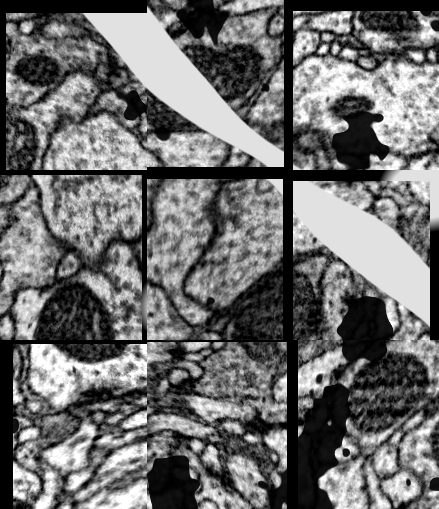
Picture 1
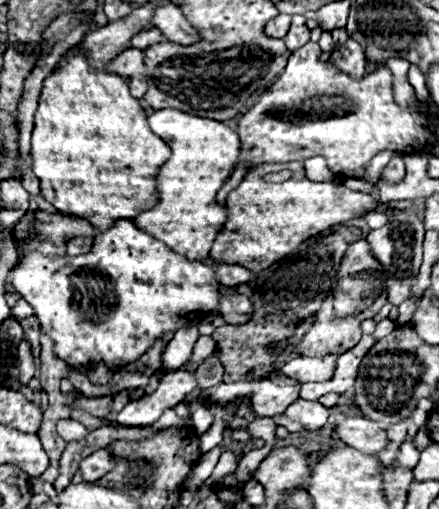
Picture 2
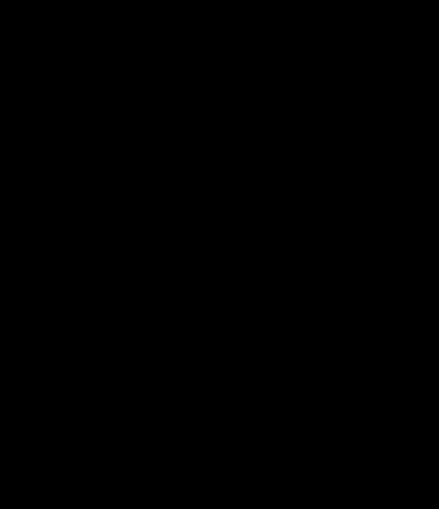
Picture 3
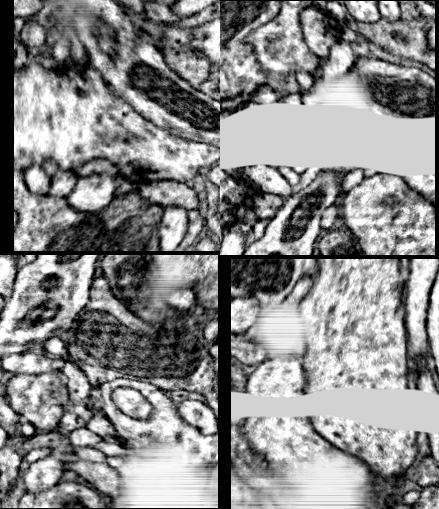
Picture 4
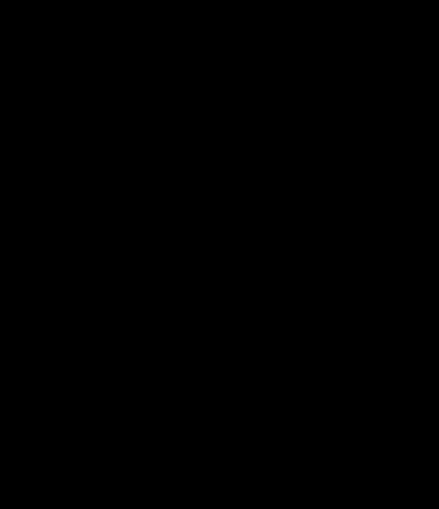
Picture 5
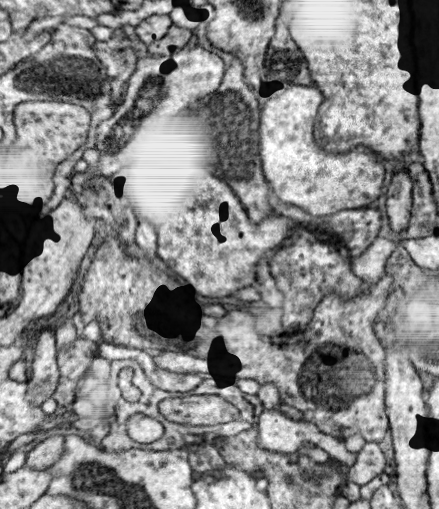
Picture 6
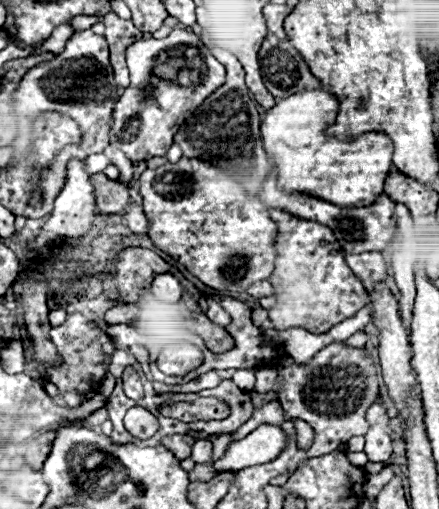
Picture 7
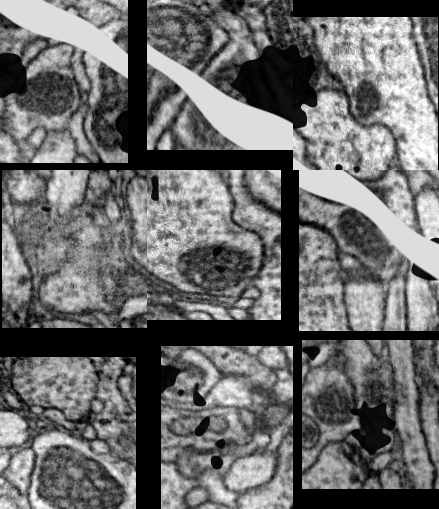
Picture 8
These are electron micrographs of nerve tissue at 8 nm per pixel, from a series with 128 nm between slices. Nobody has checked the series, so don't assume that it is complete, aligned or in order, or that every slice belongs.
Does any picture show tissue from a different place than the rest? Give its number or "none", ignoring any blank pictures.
none

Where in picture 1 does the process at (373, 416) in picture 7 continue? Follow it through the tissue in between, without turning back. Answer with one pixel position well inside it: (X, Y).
(127, 459)

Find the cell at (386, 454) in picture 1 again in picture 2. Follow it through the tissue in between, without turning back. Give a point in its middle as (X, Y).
(407, 456)

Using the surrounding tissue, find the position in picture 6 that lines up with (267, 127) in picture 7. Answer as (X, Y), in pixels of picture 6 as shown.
(270, 124)

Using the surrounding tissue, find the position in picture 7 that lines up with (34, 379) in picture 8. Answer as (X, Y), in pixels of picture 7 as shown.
(54, 347)

